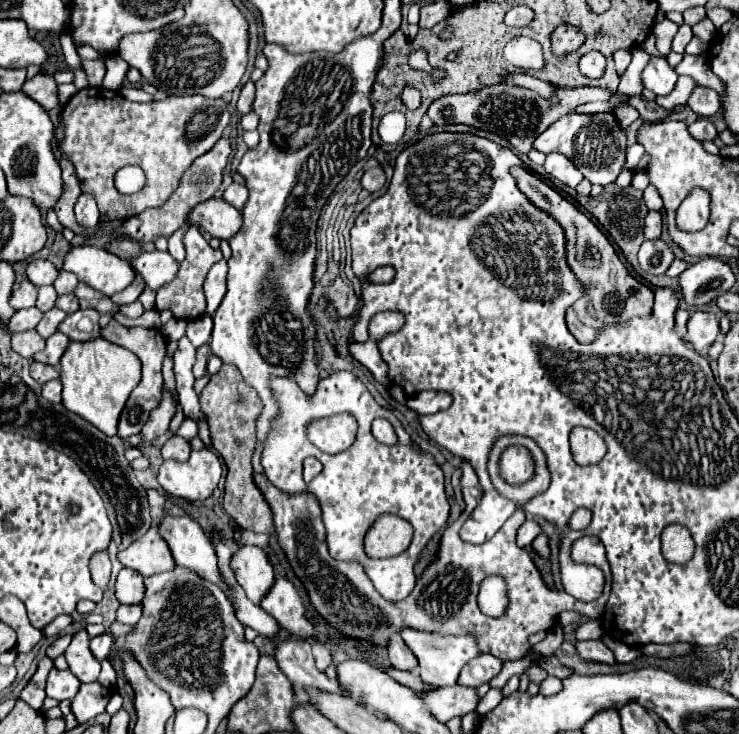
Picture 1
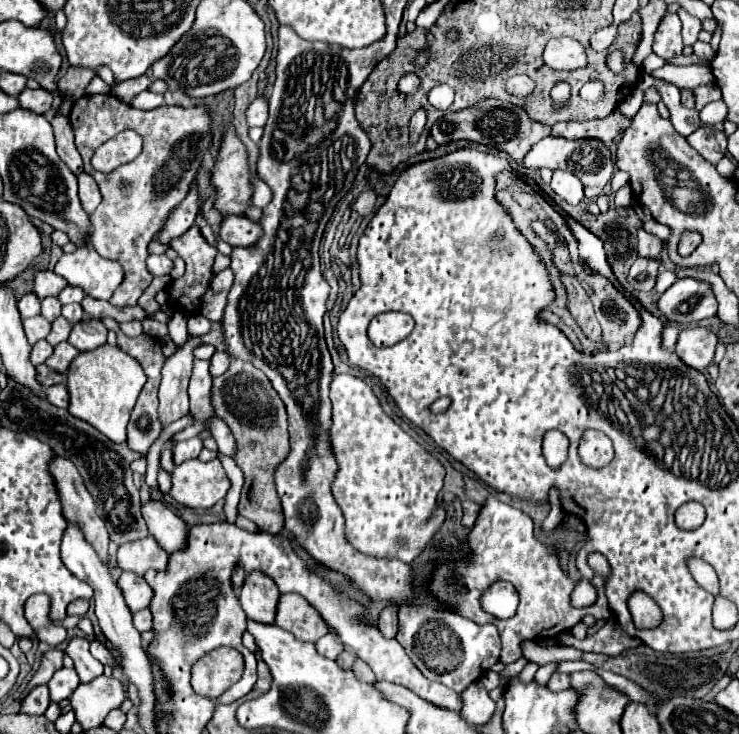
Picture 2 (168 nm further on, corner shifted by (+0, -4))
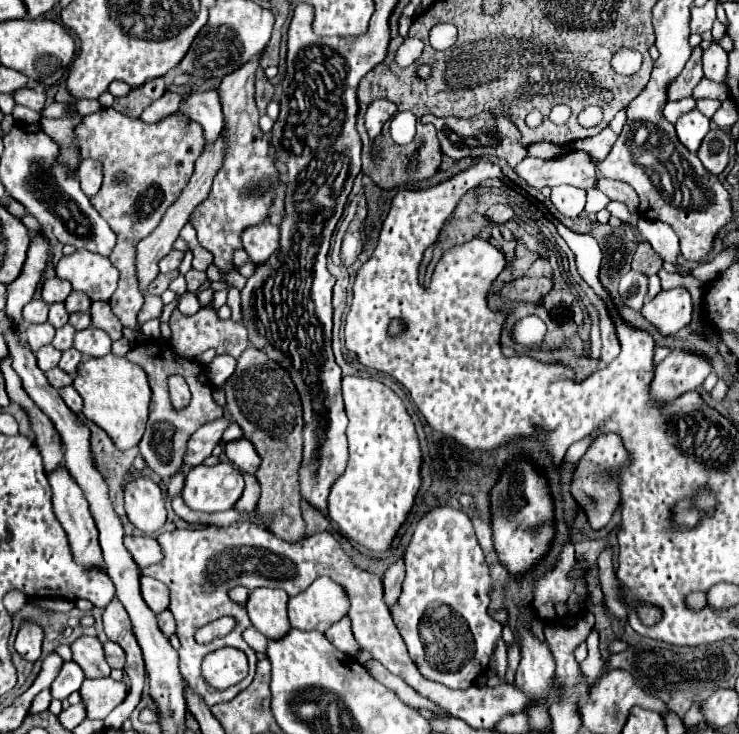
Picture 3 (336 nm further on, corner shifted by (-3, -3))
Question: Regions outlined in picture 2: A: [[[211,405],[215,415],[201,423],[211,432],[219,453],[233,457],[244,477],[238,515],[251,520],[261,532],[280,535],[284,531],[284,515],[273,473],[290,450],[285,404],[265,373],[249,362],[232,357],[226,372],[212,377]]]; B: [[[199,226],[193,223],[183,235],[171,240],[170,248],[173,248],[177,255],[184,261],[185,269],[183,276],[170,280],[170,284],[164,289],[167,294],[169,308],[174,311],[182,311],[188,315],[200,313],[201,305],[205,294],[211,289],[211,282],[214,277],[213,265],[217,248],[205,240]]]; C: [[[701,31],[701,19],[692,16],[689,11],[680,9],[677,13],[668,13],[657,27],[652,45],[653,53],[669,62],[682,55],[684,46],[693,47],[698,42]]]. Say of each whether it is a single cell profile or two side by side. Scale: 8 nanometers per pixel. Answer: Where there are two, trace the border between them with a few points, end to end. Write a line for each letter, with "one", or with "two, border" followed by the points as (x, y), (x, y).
A: two, border (214, 416), (216, 415), (232, 433), (235, 442), (233, 456)
B: one
C: two, border (675, 13), (681, 22), (680, 34), (684, 45)

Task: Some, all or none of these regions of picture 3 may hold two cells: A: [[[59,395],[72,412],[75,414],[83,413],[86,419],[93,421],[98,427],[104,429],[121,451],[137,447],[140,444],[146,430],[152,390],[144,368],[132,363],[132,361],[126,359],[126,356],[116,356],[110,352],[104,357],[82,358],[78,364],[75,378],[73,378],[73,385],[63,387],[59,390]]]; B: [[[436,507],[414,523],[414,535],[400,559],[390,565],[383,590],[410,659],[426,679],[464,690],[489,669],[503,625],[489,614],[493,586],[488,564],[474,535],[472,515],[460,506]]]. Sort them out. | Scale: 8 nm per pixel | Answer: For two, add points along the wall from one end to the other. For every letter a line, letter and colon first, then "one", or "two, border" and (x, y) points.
A: two, border (73, 385), (73, 388), (82, 400), (81, 412)
B: two, border (403, 555), (405, 574), (399, 595), (391, 608)

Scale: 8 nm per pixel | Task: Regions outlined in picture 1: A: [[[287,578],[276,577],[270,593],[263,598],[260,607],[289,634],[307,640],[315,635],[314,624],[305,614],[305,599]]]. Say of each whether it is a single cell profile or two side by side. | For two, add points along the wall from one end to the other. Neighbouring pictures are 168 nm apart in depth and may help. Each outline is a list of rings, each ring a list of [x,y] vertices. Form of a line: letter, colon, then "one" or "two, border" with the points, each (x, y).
A: one

